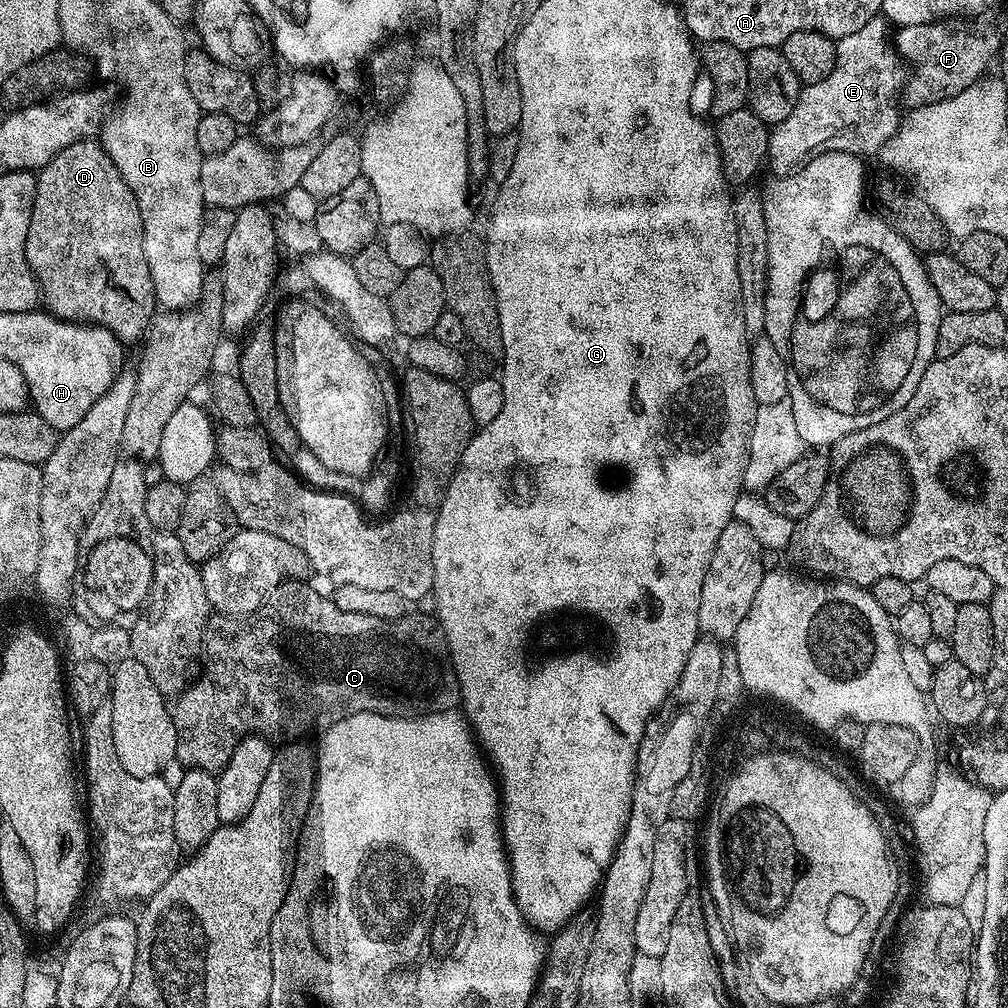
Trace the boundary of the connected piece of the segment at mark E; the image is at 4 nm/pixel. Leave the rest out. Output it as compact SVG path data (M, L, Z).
M883 15L870 18L862 30L854 30L854 34L846 34L836 41L834 70L830 70L826 78L801 87L798 106L794 106L794 111L771 129L768 138L768 160L777 177L791 176L796 169L809 164L814 157L824 152L845 152L861 158L875 157L880 148L886 146L888 139L900 129L900 83L904 80L900 73L902 57L897 52L893 33L888 31L890 25Z

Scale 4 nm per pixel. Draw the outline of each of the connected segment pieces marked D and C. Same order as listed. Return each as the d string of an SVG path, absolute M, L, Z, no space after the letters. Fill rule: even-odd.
M85 138L66 146L36 176L26 262L40 283L42 304L60 320L99 324L122 342L136 340L148 330L158 312L154 282L144 253L144 227L138 202L103 143Z
M299 579L283 580L265 600L258 610L248 616L209 616L204 631L202 660L205 660L204 673L189 683L188 687L175 697L171 705L172 721L176 731L176 760L184 763L185 769L201 768L213 774L230 762L230 754L234 754L234 746L249 734L259 734L265 738L281 736L281 741L296 742L311 730L315 724L321 729L328 728L334 722L342 722L342 718L350 718L350 714L373 712L383 716L395 716L397 720L407 720L413 716L428 716L432 712L450 712L461 707L460 683L456 677L456 668L452 665L452 651L448 649L448 639L440 621L435 615L427 616L424 612L409 611L402 618L370 618L370 614L350 614L338 610L338 606L327 595L315 592L308 584L300 584Z

